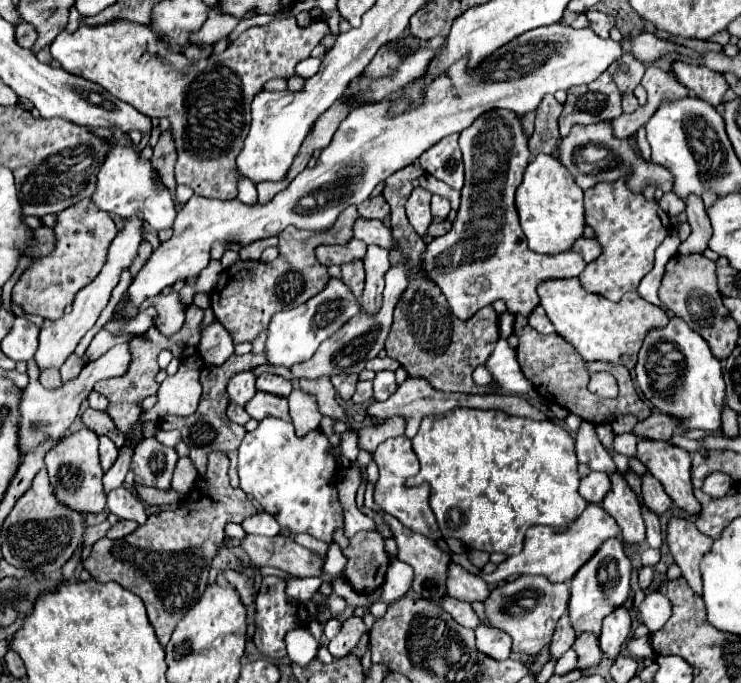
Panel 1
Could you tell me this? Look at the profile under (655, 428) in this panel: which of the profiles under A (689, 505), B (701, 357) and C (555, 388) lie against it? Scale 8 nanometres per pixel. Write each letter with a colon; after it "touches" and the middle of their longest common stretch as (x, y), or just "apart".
A: touches (653, 440)
B: touches (672, 417)
C: touches (645, 418)

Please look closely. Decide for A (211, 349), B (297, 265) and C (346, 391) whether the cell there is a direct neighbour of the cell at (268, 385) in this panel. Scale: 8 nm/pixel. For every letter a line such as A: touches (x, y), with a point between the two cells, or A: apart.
A: apart
B: apart
C: apart

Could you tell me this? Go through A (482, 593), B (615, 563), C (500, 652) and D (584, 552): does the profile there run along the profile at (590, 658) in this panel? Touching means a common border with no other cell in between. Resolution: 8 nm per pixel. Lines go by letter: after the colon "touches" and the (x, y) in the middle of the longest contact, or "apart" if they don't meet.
A: apart
B: touches (589, 633)
C: apart
D: apart

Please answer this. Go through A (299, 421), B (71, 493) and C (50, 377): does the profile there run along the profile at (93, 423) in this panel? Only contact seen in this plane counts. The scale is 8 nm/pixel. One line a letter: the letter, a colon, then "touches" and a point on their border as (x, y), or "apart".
A: apart
B: touches (92, 430)
C: apart

